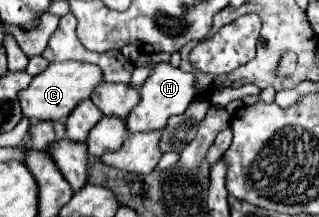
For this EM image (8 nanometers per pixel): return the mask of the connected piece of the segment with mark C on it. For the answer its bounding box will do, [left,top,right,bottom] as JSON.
[19,62,103,122]

